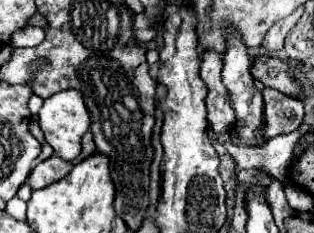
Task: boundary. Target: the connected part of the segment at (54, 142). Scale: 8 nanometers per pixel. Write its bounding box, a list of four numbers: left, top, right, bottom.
[40,90,90,160]

